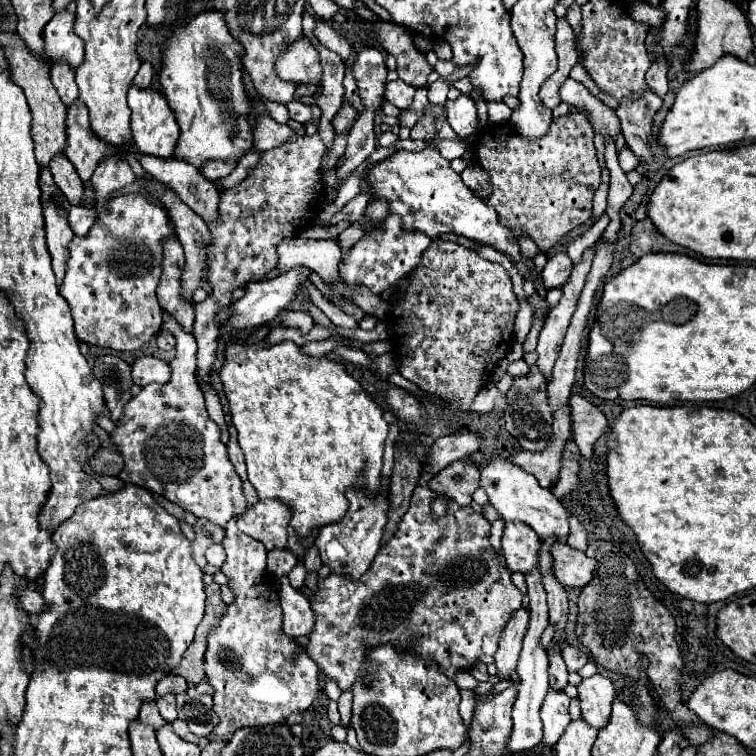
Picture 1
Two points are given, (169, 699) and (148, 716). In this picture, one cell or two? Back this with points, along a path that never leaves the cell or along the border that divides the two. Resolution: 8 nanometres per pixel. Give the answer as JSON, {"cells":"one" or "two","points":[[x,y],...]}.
{"cells":"two","points":[[156,701],[156,705],[158,706],[160,715],[168,723]]}

